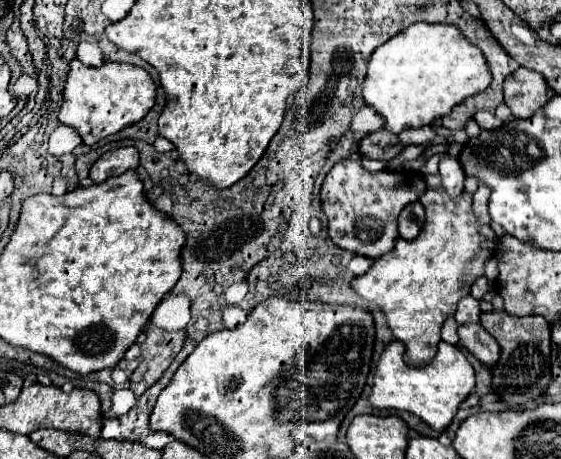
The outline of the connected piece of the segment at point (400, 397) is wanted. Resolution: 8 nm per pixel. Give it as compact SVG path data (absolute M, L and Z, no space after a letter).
M396 340L384 348L374 372L374 386L368 398L370 404L378 410L410 412L418 416L422 422L426 422L432 430L444 432L450 426L458 406L474 390L474 368L456 346L446 342L438 344L438 354L424 368L406 366L402 354L404 346Z

